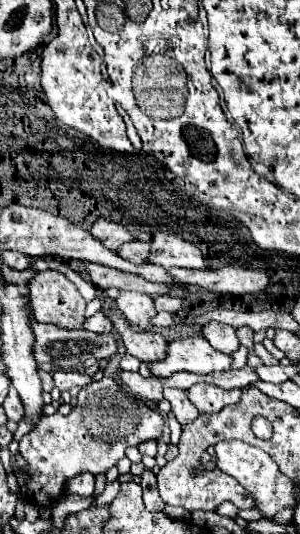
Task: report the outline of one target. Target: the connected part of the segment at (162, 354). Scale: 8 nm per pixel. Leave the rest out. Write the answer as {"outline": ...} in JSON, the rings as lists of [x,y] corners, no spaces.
{"outline":[[[106,310],[106,316],[110,316],[120,340],[124,342],[128,354],[136,356],[142,362],[160,362],[166,358],[166,346],[162,334],[158,332],[134,332],[128,328],[128,324],[122,320],[118,310]]]}

